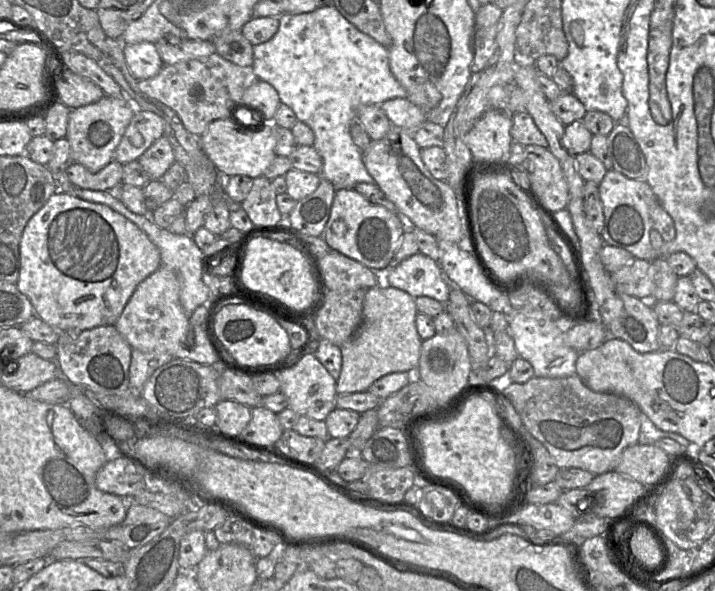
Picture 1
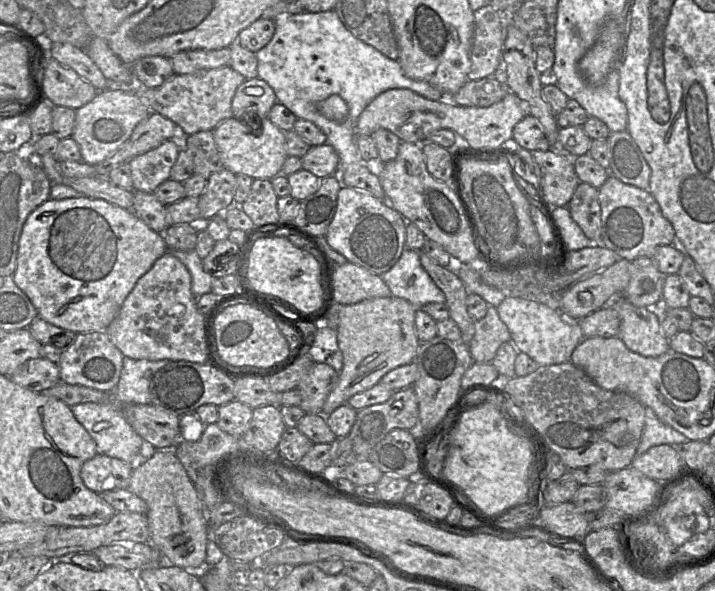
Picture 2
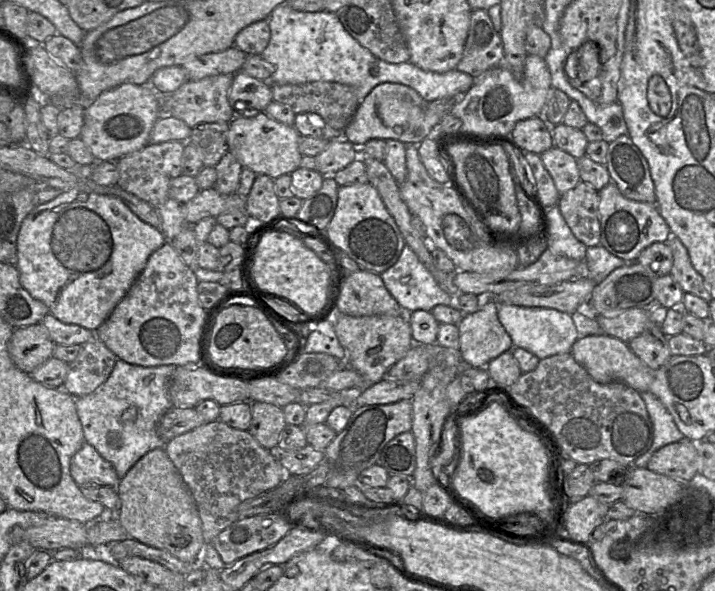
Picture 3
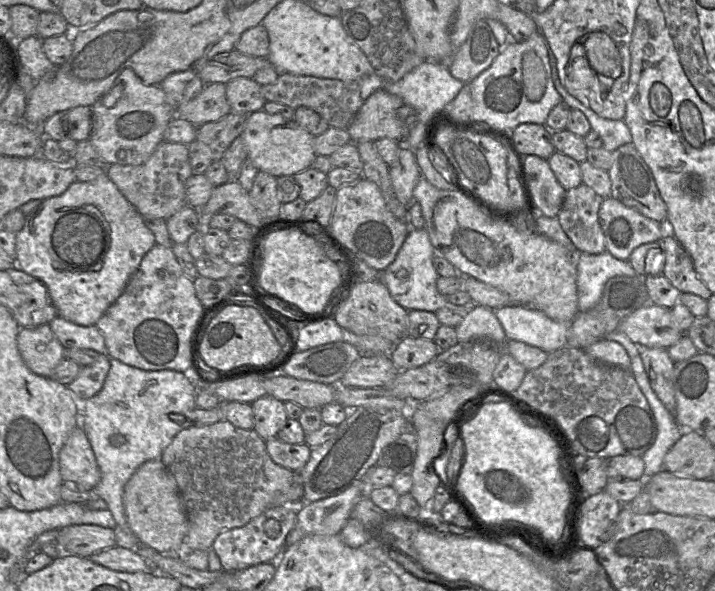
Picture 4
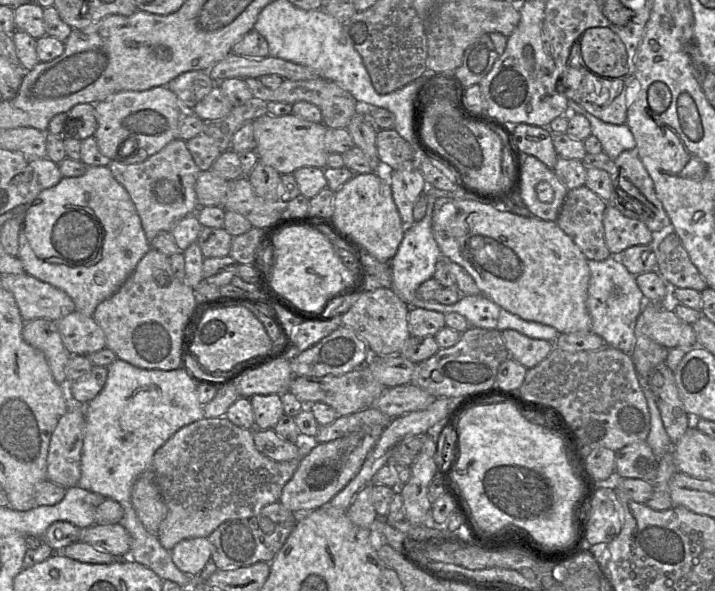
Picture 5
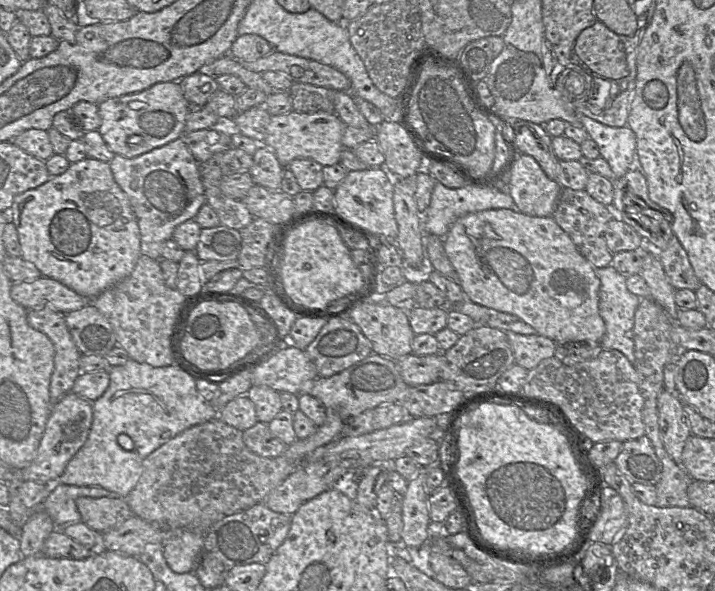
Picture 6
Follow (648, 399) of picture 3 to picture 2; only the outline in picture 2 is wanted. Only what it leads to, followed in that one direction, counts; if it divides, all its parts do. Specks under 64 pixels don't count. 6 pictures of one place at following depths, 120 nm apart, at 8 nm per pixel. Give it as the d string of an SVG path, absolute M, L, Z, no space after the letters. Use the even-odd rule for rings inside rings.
M645 407L645 425L636 455L645 453L655 445L680 444L689 440L685 435L661 421L651 408Z

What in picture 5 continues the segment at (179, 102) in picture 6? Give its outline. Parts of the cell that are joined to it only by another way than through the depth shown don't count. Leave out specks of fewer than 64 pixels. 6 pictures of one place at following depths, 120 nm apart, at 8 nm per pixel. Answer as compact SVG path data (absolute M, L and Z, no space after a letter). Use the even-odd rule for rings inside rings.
M167 86L145 91L121 91L95 103L97 129L94 138L100 152L111 161L136 164L145 161L176 139L185 109Z

